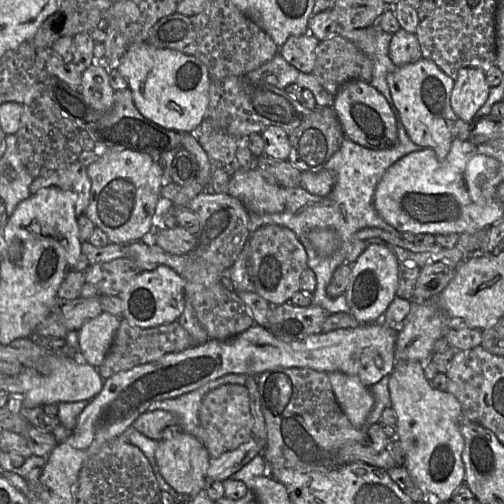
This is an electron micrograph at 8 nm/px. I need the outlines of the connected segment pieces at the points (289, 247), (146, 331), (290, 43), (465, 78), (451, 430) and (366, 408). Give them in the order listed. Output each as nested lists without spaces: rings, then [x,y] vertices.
[[[265,225],[250,235],[248,245],[248,274],[255,292],[271,306],[289,302],[301,291],[301,275],[308,268],[307,253],[296,234],[284,226]]]
[[[120,318],[119,328],[98,372],[106,380],[119,372],[156,361],[166,354],[182,352],[193,344],[192,338],[178,321],[153,328],[140,328],[131,325],[125,318]]]
[[[310,33],[292,36],[279,48],[279,54],[303,73],[312,73],[315,65],[315,49],[319,40]]]
[[[461,68],[450,96],[451,107],[458,118],[472,123],[477,111],[486,102],[490,88],[482,69]]]
[[[398,360],[389,375],[388,387],[391,408],[397,415],[396,438],[404,444],[406,450],[405,468],[416,484],[426,493],[427,499],[450,501],[455,490],[465,481],[465,467],[462,460],[465,443],[460,431],[460,424],[464,418],[458,399],[448,391],[433,388],[424,374],[423,362],[420,361]]]
[[[341,371],[328,373],[336,400],[352,425],[366,429],[366,419],[373,408],[374,397],[370,388],[357,376]]]

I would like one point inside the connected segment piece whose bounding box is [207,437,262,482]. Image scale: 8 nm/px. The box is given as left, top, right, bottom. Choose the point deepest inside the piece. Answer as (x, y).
(223, 467)

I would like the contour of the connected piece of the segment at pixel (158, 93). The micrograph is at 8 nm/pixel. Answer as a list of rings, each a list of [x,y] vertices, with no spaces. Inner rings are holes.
[[[144,41],[129,45],[121,58],[110,64],[127,81],[138,111],[152,122],[168,130],[190,133],[205,118],[211,79],[206,65],[198,58]]]

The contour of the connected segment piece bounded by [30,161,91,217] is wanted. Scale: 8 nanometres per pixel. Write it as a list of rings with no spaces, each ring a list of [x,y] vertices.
[[[76,161],[63,169],[47,172],[34,179],[30,185],[30,192],[35,194],[40,189],[47,187],[58,187],[75,193],[76,215],[80,217],[85,214],[91,192],[91,180],[86,166]]]

